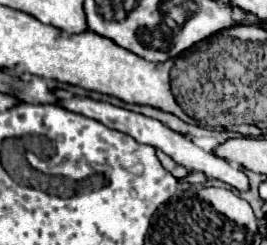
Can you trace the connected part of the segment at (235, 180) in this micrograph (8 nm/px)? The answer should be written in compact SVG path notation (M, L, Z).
M60 98L56 104L62 106L62 108L66 108L66 110L72 110L72 112L84 114L84 116L88 116L88 118L94 118L94 120L102 122L102 124L108 126L108 128L126 132L126 134L130 134L136 142L148 144L148 146L154 146L154 148L162 150L162 152L168 154L174 162L186 166L188 170L200 170L200 172L204 172L206 176L216 178L216 180L222 180L222 182L226 182L226 184L230 184L230 186L234 186L234 188L238 188L238 190L248 190L248 178L246 178L246 174L244 174L242 170L236 170L236 168L232 168L226 160L218 158L218 156L214 156L214 154L204 152L204 150L198 148L194 142L190 142L188 138L184 138L182 134L170 130L168 126L164 126L162 122L158 122L158 120L154 120L154 118L148 118L148 116L130 112L130 110L120 108L120 106L114 106L114 104L110 104L110 102L92 100L92 98Z

